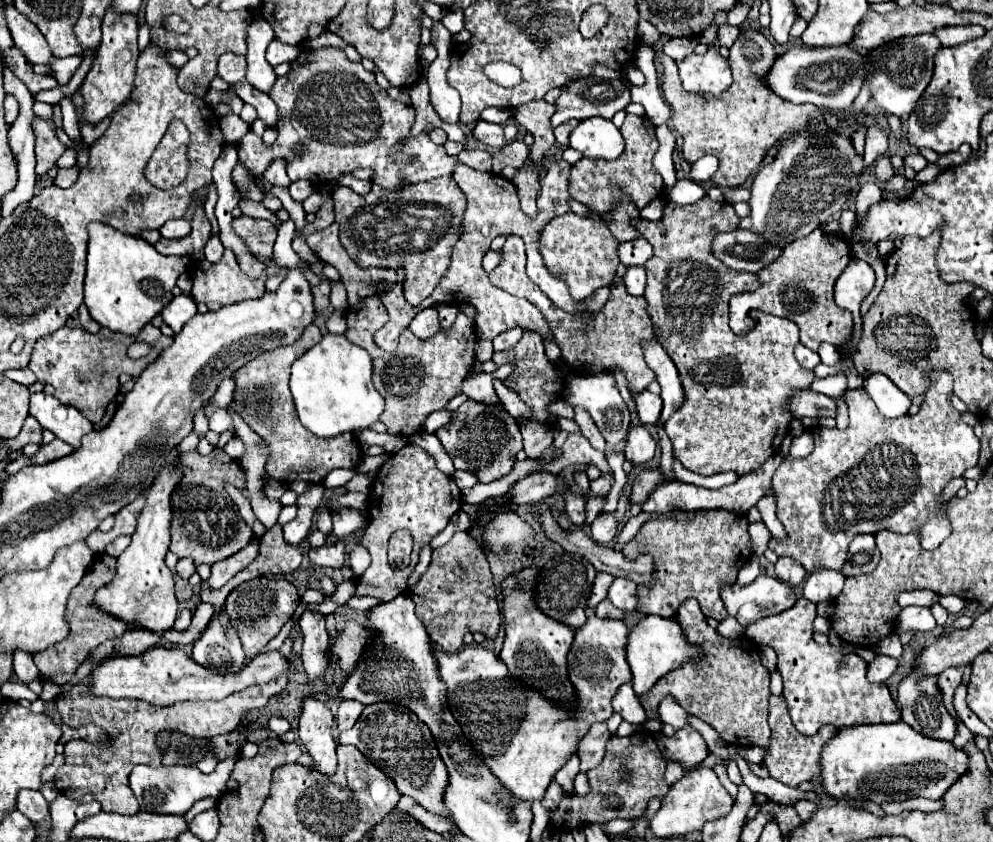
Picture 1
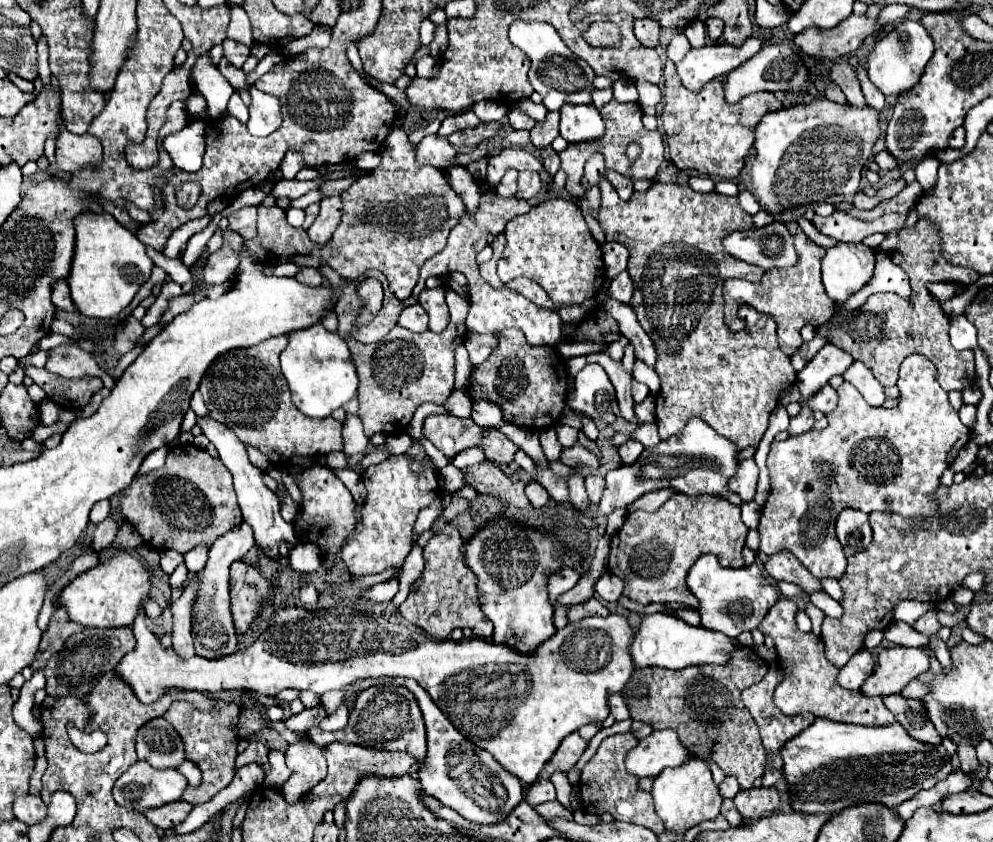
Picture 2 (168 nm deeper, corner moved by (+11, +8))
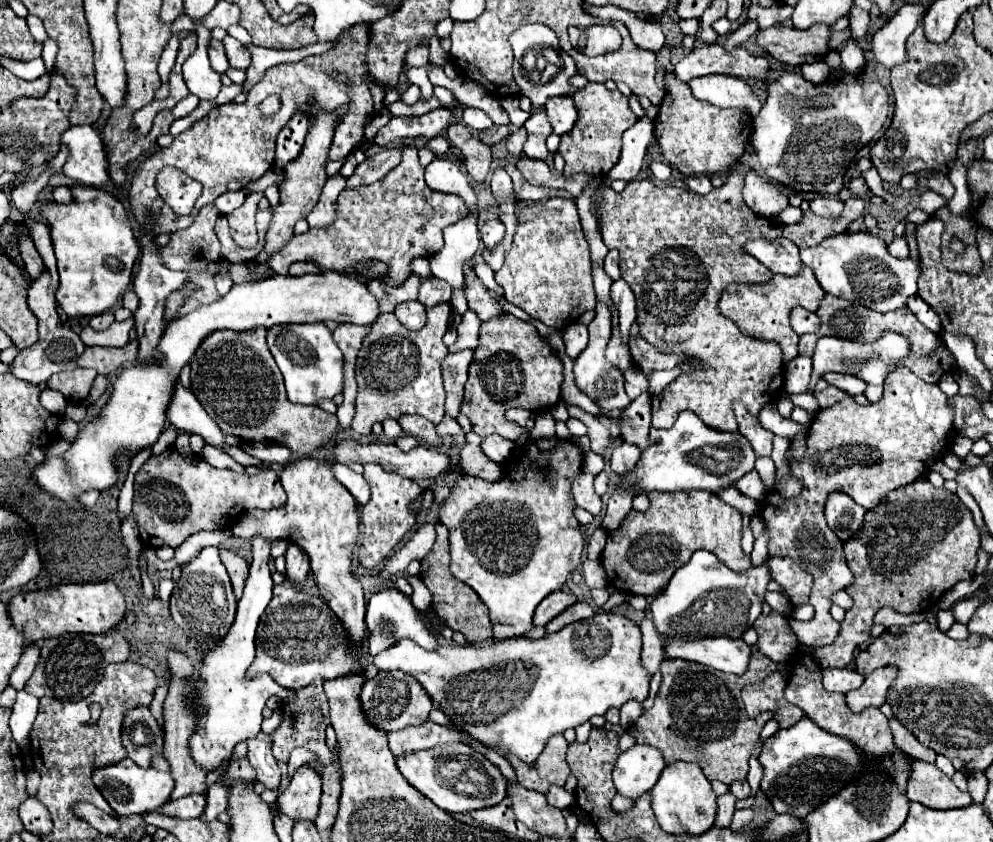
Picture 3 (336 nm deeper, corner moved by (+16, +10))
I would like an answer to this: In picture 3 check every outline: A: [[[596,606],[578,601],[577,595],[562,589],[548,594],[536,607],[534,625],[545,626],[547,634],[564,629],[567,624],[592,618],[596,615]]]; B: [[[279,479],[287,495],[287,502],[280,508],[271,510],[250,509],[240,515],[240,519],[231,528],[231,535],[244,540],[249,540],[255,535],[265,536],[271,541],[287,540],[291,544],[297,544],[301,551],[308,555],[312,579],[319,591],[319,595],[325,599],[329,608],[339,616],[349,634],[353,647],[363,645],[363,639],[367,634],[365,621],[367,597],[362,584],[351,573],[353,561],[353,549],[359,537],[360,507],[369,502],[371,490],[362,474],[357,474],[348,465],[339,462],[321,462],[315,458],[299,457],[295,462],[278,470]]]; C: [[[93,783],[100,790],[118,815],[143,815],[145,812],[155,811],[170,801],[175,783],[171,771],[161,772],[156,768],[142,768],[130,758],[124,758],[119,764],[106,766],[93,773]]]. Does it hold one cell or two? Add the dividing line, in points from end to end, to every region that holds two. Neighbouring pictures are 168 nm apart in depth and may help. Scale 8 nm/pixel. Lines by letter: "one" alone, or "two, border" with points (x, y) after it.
A: two, border (577, 601), (560, 611), (545, 626)
B: two, border (323, 462), (330, 468), (333, 477), (353, 497), (359, 507)
C: one

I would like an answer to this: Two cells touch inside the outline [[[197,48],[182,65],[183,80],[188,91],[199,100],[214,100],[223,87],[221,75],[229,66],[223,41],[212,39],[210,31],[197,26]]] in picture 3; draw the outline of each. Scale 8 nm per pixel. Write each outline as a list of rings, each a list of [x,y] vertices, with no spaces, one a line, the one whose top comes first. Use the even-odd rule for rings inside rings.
[[[197,26],[197,48],[192,55],[188,55],[182,65],[183,80],[188,91],[198,96],[199,100],[214,100],[223,87],[221,74],[214,71],[210,65],[208,56],[208,44],[212,36],[210,31],[203,27]]]
[[[210,39],[208,44],[208,56],[210,65],[214,71],[218,74],[224,75],[231,66],[229,66],[228,59],[226,57],[225,48],[223,46],[223,41],[218,41],[215,39]]]

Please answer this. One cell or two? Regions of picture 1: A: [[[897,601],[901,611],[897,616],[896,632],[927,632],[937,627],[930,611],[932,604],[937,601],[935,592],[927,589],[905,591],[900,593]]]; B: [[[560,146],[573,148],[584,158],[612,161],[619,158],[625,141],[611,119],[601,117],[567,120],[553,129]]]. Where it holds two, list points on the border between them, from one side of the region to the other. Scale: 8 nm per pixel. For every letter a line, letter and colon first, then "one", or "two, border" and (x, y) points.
A: two, border (929, 607), (912, 604), (901, 610)
B: two, border (581, 120), (569, 133), (569, 146)

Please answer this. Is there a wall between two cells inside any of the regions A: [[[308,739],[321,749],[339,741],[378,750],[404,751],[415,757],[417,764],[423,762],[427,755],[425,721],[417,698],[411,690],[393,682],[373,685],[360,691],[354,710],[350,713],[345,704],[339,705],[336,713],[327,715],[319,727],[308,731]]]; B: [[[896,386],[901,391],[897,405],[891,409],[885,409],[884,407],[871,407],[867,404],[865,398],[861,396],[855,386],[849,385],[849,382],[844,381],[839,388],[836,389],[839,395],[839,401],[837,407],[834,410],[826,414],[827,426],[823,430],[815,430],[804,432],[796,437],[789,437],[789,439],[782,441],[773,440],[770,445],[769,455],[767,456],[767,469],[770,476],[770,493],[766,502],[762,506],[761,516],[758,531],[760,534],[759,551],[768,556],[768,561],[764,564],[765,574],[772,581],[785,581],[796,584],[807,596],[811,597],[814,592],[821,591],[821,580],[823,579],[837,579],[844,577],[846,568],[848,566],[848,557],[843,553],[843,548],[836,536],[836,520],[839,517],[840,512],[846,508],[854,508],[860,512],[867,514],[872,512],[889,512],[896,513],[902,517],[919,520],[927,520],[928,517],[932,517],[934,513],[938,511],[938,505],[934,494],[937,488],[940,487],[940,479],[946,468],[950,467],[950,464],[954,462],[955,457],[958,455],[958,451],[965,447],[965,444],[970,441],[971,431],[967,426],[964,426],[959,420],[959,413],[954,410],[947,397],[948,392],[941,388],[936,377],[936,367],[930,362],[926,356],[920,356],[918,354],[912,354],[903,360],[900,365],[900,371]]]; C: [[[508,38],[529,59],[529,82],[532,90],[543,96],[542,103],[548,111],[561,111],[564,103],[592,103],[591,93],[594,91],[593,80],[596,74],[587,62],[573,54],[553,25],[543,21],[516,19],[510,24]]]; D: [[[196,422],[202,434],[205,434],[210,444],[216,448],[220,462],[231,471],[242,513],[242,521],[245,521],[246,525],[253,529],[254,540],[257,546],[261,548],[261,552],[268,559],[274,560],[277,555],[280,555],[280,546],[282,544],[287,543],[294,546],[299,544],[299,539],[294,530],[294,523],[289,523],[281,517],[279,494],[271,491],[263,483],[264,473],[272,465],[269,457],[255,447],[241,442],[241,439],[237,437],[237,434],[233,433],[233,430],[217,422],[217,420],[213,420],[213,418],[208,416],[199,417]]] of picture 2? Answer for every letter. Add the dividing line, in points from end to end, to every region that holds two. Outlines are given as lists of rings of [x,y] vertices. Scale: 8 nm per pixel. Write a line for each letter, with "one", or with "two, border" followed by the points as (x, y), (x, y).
A: two, border (350, 713), (347, 723), (336, 731), (327, 731), (319, 727)
B: two, border (768, 556), (777, 551), (787, 550), (814, 577), (820, 580)
C: one
D: two, border (246, 445), (244, 448), (246, 456), (256, 467), (264, 472)

